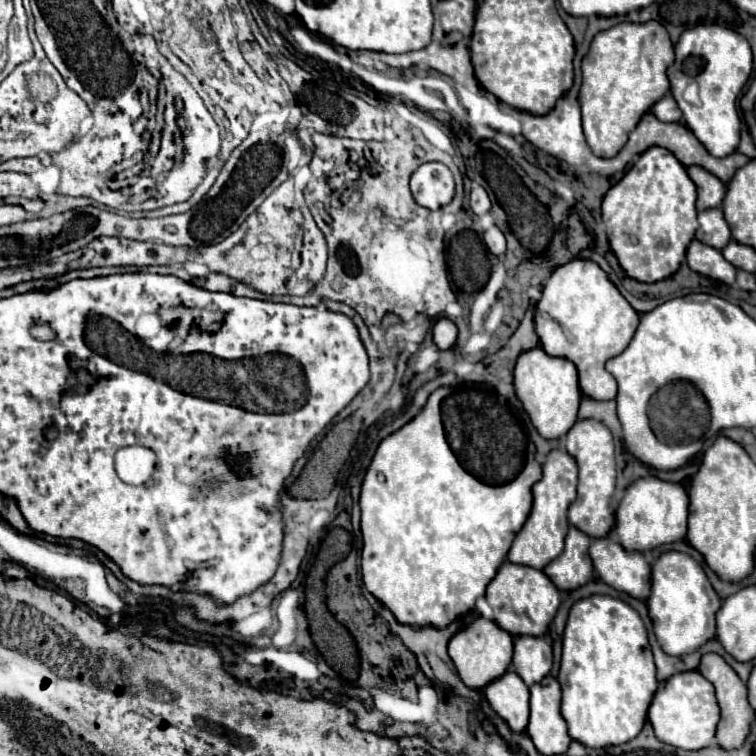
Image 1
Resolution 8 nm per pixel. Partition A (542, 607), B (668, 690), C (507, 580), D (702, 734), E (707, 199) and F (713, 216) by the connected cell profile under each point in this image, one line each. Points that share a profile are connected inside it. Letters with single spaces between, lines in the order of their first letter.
A C
B D
E
F

